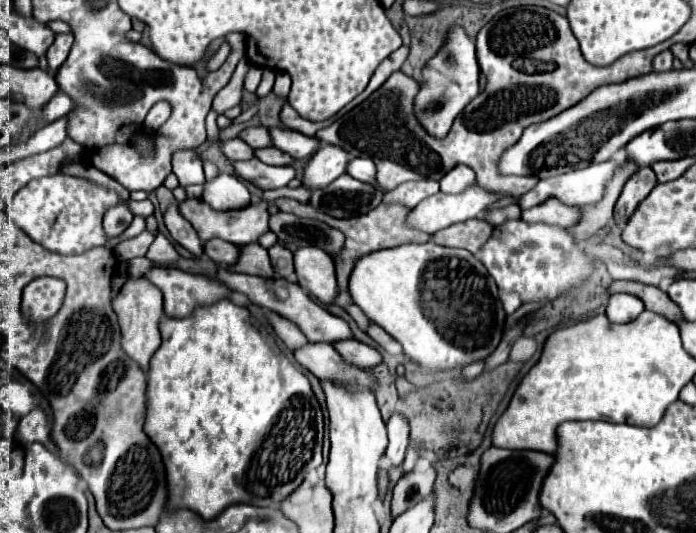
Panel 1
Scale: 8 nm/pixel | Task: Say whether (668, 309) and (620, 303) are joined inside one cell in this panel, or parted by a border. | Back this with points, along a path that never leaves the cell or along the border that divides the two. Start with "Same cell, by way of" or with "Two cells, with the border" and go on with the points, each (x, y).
Two cells, with the border (609, 295), (619, 293), (636, 295), (638, 298), (640, 298), (640, 300), (642, 300), (642, 302), (644, 302), (645, 309)

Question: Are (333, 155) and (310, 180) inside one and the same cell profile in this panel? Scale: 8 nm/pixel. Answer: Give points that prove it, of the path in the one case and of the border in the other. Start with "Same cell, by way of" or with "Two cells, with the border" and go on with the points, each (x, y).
Same cell, by way of (322, 157)

